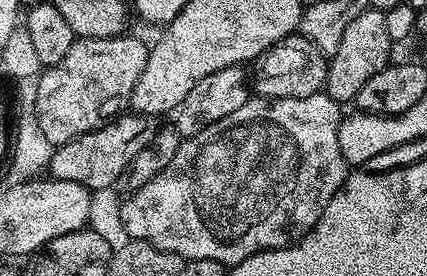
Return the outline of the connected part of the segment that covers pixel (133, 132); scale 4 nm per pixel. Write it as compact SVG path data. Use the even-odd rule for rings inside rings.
M120 115L99 129L58 146L50 162L50 176L57 181L72 181L85 185L92 191L98 190L97 188L107 189L110 185L112 188L118 182L121 171L125 171L125 167L133 163L133 159L137 159L137 155L141 155L141 151L145 151L145 147L149 147L149 143L155 138L156 118L127 116Z

